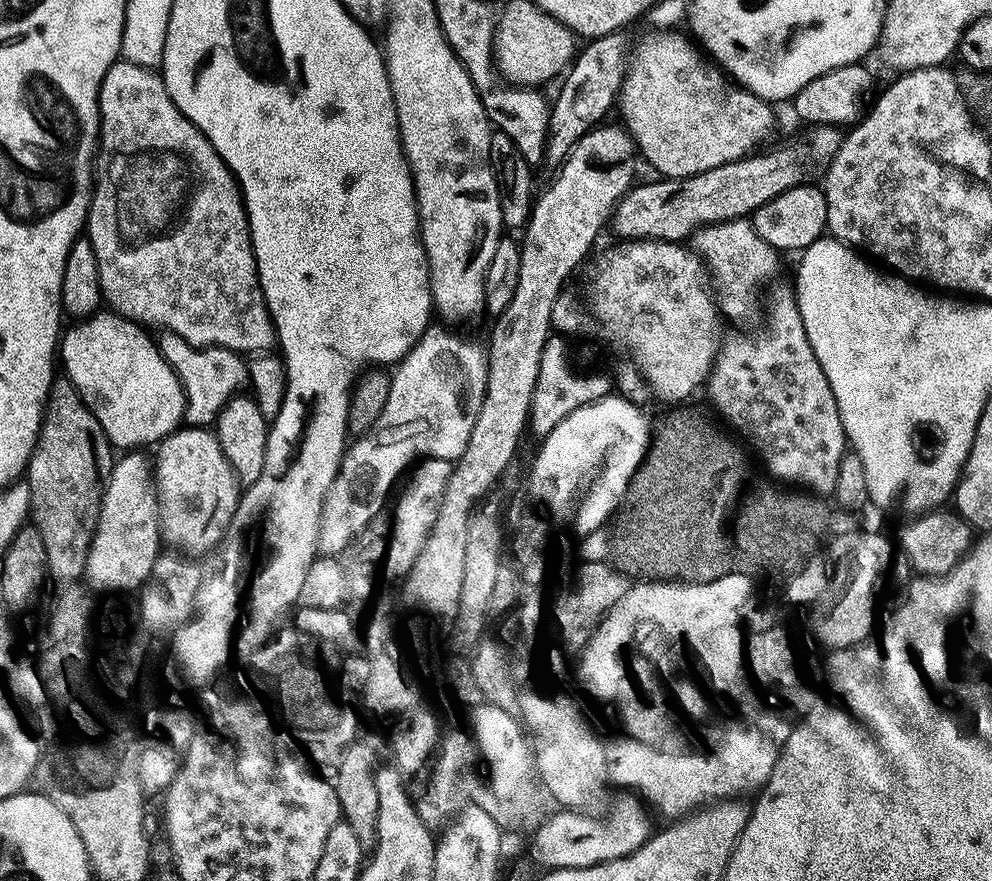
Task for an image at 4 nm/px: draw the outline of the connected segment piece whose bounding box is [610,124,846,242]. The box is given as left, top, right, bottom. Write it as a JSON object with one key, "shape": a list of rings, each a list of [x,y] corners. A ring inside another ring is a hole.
{"shape":[[[813,124],[803,130],[805,132],[798,133],[793,140],[769,152],[749,154],[741,160],[706,170],[697,176],[687,176],[681,180],[656,178],[653,184],[637,183],[616,203],[610,217],[610,228],[625,241],[684,242],[705,224],[721,224],[724,220],[751,217],[764,203],[778,198],[791,187],[815,185],[823,181],[830,162],[834,162],[842,146],[845,129],[834,124]]]}

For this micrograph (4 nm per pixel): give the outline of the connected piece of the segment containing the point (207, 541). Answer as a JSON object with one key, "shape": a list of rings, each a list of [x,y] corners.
{"shape":[[[181,426],[155,445],[154,452],[156,505],[160,511],[160,531],[163,539],[167,543],[169,540],[173,549],[184,554],[200,554],[196,552],[219,549],[228,535],[228,527],[240,505],[242,481],[230,466],[226,454],[222,454],[222,446],[215,431],[208,426]]]}

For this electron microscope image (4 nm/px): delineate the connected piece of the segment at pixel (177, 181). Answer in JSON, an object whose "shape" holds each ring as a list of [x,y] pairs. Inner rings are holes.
{"shape":[[[117,58],[110,70],[106,70],[106,78],[100,83],[100,138],[98,141],[99,169],[94,180],[92,207],[88,209],[87,231],[95,239],[92,240],[94,254],[98,254],[98,274],[100,285],[104,291],[104,300],[111,311],[136,321],[141,326],[157,324],[164,332],[178,334],[186,342],[196,348],[229,348],[241,354],[264,354],[268,348],[277,343],[276,326],[272,323],[272,315],[268,312],[268,303],[264,300],[264,290],[260,285],[256,269],[256,255],[252,249],[252,235],[248,229],[248,215],[244,209],[244,198],[240,194],[240,185],[226,166],[226,162],[214,150],[212,143],[174,106],[170,94],[164,85],[163,75],[159,71],[143,68],[134,62]],[[176,216],[185,216],[192,224],[176,224]]]}

